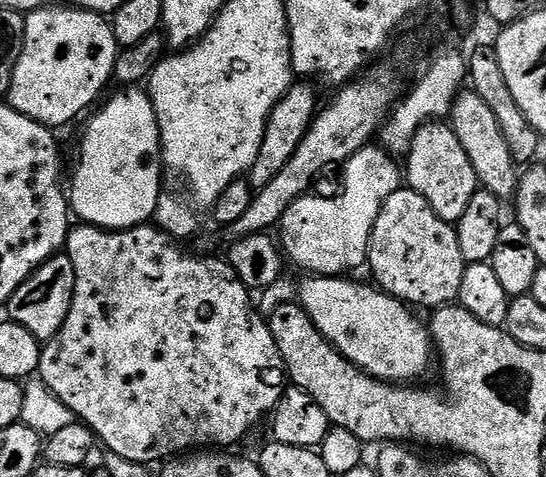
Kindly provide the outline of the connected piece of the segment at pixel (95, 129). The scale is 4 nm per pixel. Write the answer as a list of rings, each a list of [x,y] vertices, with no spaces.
[[[121,89],[114,99],[107,99],[88,116],[89,124],[86,125],[85,136],[81,139],[81,156],[78,157],[77,168],[73,171],[73,184],[68,184],[67,198],[72,214],[76,218],[78,215],[82,224],[103,227],[106,231],[126,231],[148,224],[162,197],[161,134],[155,109],[144,90]]]

